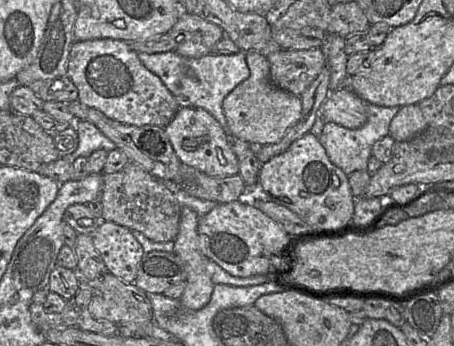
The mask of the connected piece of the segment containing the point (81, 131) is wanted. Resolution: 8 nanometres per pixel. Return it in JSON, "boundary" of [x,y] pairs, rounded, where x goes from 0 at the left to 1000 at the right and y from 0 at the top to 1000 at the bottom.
{"boundary":[[[167,347],[163,353],[170,387],[172,419],[167,434],[150,451],[132,457],[145,457],[159,471],[172,454],[196,454],[203,439],[216,431],[231,431],[244,436],[253,431],[256,416],[231,393],[207,358],[189,347]]]}

